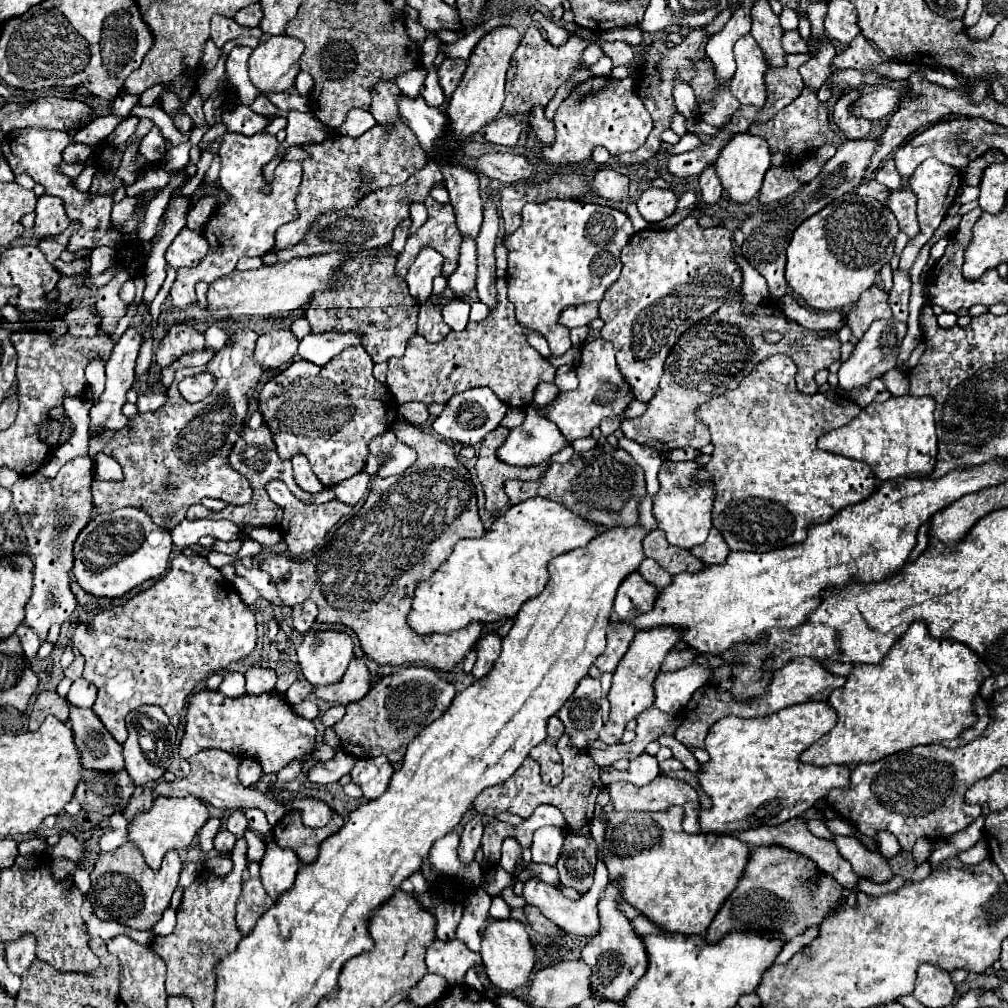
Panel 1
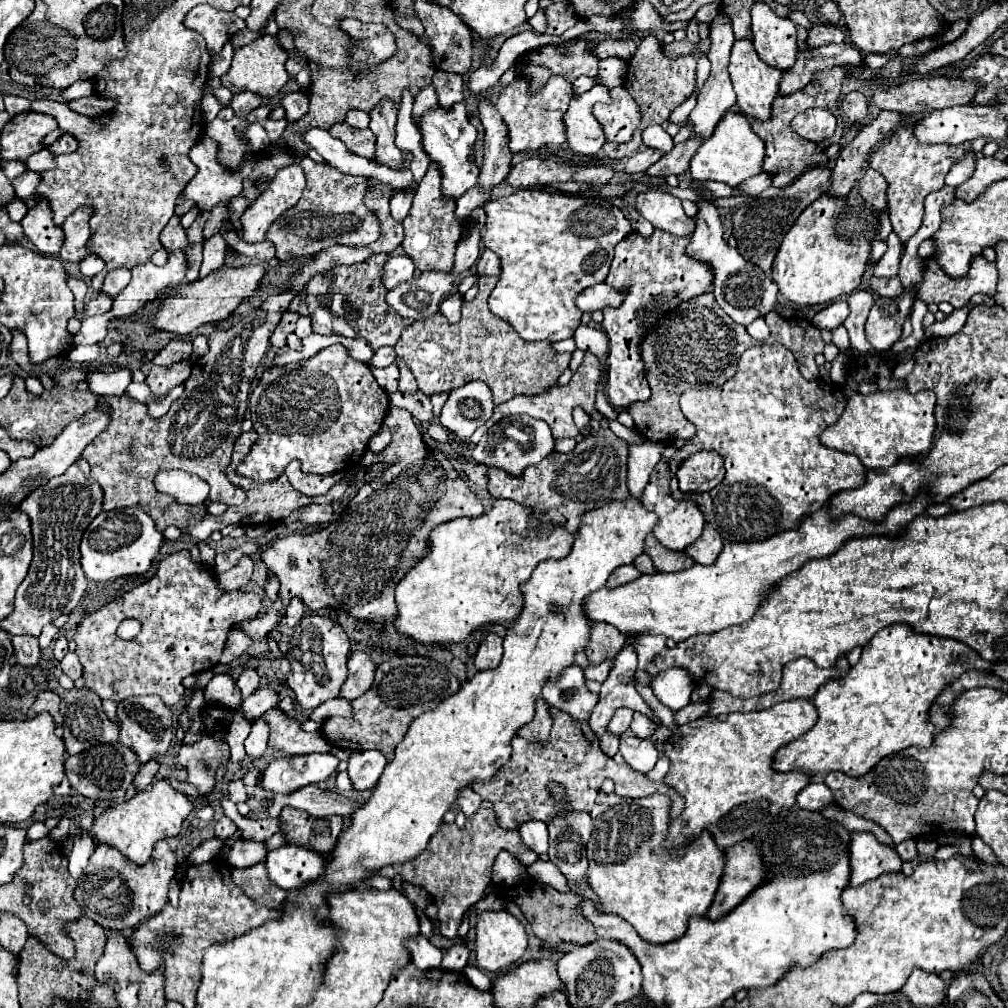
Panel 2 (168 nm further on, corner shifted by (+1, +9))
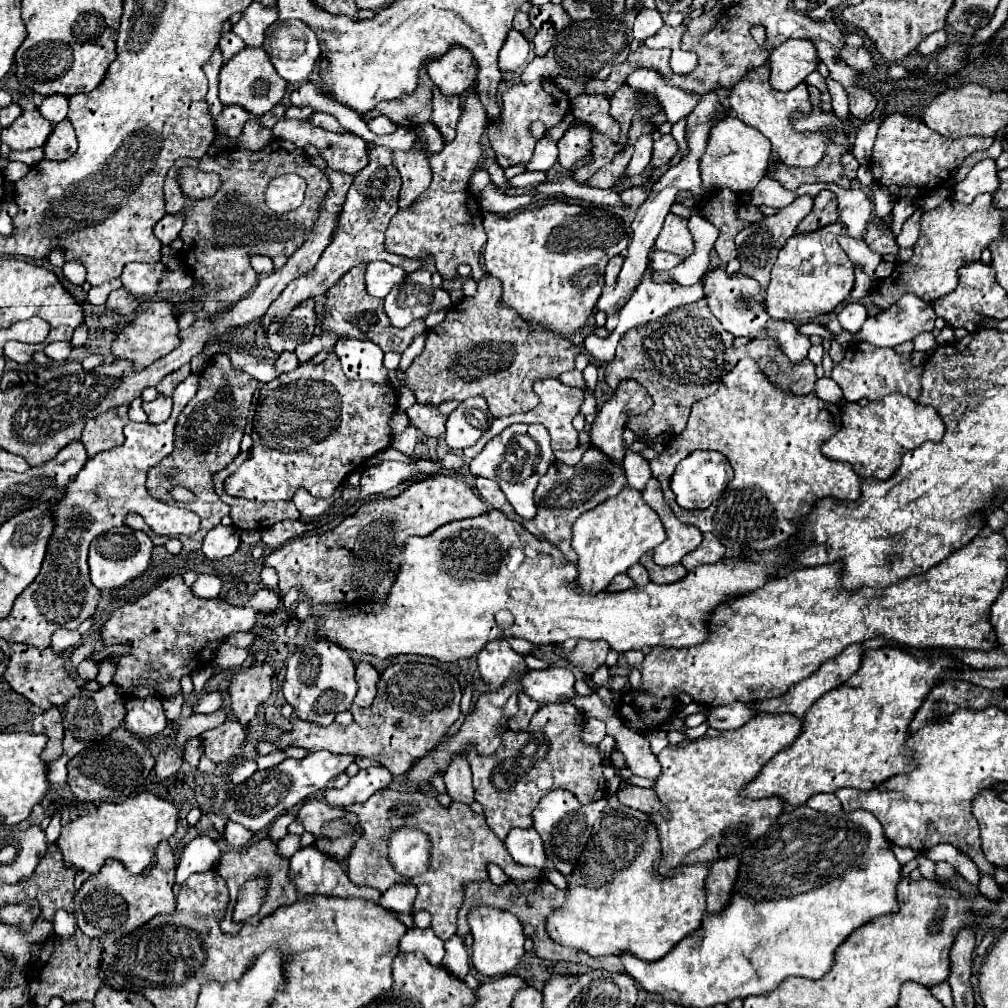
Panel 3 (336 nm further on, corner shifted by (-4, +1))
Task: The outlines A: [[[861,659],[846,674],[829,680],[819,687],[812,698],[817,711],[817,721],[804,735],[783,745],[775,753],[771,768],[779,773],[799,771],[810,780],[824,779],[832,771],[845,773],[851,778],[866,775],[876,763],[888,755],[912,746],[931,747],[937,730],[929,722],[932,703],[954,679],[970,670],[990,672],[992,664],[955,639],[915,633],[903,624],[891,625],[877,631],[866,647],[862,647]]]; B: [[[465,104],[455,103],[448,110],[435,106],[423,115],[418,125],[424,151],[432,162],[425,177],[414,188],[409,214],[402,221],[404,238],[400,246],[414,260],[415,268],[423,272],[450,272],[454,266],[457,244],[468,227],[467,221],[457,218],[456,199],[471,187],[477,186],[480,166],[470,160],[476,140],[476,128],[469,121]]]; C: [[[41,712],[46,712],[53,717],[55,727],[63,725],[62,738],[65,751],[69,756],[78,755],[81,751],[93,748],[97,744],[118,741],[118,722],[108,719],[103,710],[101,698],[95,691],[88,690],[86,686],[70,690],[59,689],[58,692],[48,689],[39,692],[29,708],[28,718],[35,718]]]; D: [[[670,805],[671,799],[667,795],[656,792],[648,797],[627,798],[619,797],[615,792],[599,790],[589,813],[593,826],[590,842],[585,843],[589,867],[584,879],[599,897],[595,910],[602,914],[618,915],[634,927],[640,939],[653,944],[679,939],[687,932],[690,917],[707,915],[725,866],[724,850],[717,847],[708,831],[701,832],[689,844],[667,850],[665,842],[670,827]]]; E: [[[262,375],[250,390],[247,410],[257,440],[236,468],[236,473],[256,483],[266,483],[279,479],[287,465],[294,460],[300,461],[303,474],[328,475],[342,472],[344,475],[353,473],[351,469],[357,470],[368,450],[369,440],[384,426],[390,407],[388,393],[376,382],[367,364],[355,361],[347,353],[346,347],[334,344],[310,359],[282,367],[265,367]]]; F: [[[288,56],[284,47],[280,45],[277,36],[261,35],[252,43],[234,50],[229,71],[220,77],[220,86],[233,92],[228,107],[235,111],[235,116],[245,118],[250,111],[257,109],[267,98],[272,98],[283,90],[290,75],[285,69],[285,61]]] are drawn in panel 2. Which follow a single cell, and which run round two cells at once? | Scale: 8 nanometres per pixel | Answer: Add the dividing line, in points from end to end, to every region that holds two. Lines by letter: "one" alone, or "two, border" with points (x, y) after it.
A: one
B: two, border (432, 162), (438, 167), (441, 175), (441, 190), (448, 197), (455, 200)
C: two, border (58, 692), (59, 708), (62, 724)
D: one
E: one
F: two, border (234, 94), (236, 92), (249, 91), (258, 94), (264, 99)

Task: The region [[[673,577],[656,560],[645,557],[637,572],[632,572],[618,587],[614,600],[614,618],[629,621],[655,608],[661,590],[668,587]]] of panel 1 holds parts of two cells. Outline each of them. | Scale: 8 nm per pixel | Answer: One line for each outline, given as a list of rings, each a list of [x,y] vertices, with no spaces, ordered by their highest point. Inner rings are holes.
[[[645,557],[645,560],[641,562],[638,567],[638,572],[641,574],[649,584],[656,587],[658,591],[664,590],[672,582],[673,577],[669,572],[665,572],[664,568],[660,564],[656,563],[656,560]]]
[[[632,572],[618,587],[614,600],[614,618],[629,621],[655,608],[660,591],[644,580],[639,572]]]

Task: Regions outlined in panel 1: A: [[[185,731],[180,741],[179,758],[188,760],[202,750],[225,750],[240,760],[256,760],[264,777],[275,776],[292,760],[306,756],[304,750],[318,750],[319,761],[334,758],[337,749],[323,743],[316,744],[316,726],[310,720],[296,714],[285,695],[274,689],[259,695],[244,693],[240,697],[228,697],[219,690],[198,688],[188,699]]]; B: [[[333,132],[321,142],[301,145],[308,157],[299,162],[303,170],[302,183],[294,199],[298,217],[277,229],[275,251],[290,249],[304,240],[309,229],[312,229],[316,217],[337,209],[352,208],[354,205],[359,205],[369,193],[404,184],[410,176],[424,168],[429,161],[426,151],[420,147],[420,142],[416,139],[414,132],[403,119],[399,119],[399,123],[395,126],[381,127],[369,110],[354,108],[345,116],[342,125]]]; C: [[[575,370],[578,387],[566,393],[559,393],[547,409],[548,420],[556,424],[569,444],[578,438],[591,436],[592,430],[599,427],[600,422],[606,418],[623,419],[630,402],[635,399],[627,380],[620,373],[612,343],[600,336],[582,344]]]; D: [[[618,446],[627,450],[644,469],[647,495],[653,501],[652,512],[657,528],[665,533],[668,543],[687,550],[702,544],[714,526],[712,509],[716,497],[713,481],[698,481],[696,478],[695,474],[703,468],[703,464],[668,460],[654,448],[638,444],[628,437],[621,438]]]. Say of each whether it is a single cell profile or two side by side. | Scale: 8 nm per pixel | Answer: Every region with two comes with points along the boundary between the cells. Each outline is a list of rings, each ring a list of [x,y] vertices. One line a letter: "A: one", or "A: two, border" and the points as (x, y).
A: one
B: two, border (377, 124), (356, 137), (333, 133)
C: one
D: two, border (665, 459), (661, 462), (657, 472), (659, 489), (656, 492), (654, 501)

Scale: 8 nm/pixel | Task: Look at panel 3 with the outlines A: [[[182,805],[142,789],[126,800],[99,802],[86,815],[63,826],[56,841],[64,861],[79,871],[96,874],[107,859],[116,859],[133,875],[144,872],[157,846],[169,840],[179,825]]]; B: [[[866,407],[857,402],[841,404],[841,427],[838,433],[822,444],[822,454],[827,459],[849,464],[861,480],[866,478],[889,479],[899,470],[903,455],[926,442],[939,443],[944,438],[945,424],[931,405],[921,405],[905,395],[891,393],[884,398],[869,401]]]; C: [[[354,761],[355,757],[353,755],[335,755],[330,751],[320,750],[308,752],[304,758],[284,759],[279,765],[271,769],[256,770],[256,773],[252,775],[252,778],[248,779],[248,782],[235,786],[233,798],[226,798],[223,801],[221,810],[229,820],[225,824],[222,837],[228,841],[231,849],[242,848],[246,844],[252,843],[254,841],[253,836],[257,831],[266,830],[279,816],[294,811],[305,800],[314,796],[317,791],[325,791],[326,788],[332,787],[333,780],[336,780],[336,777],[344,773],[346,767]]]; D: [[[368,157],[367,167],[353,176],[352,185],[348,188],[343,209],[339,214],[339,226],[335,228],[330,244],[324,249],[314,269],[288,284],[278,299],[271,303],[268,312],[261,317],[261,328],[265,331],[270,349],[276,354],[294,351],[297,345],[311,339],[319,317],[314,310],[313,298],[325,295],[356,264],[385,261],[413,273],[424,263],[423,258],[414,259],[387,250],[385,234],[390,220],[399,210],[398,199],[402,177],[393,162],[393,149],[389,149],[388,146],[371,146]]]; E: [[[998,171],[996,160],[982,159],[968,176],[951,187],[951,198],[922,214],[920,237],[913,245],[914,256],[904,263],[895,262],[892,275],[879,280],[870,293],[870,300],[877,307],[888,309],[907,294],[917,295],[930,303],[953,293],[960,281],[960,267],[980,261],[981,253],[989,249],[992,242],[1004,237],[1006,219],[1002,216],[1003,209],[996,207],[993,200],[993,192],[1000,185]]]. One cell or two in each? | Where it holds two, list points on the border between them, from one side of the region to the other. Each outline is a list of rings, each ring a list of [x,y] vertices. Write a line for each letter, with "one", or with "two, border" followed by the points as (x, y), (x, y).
A: one
B: one
C: two, border (229, 820), (239, 822), (254, 833)
D: two, border (312, 298), (310, 297), (296, 306), (286, 316), (278, 317), (266, 331)
E: two, border (992, 193), (983, 192), (978, 194), (969, 203), (958, 202), (951, 198)

